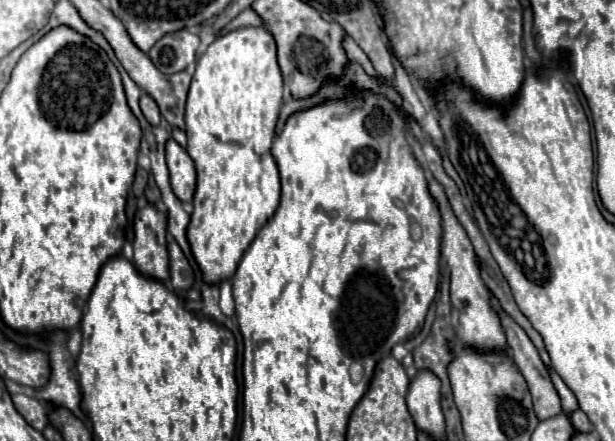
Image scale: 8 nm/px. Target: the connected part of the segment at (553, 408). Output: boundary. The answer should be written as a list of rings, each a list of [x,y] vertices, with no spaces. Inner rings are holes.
[[[490,293],[490,307],[492,307],[494,313],[498,315],[500,325],[502,325],[502,329],[504,329],[504,335],[506,335],[506,339],[508,339],[508,347],[510,347],[510,351],[512,351],[512,357],[514,357],[516,365],[520,367],[520,371],[524,373],[524,379],[528,381],[528,387],[530,387],[530,393],[532,393],[532,399],[534,399],[534,409],[536,409],[538,419],[544,421],[544,419],[550,419],[550,417],[560,415],[560,413],[562,413],[562,401],[560,401],[560,397],[558,397],[558,393],[556,393],[556,389],[554,389],[554,383],[552,383],[552,379],[550,379],[550,373],[548,373],[546,365],[542,363],[542,359],[540,359],[540,355],[538,355],[534,343],[532,343],[530,337],[524,333],[524,329],[522,329],[508,313],[504,313],[504,309],[500,307],[500,301],[498,301],[492,293]]]

